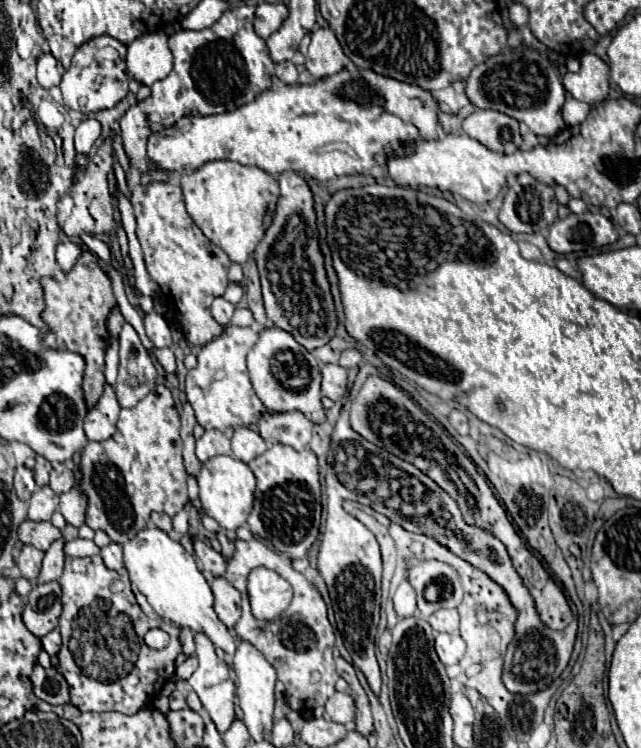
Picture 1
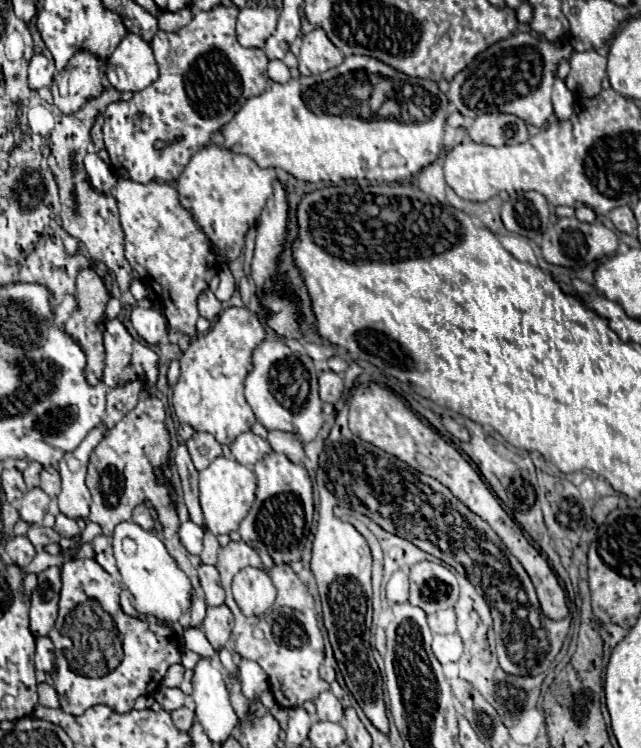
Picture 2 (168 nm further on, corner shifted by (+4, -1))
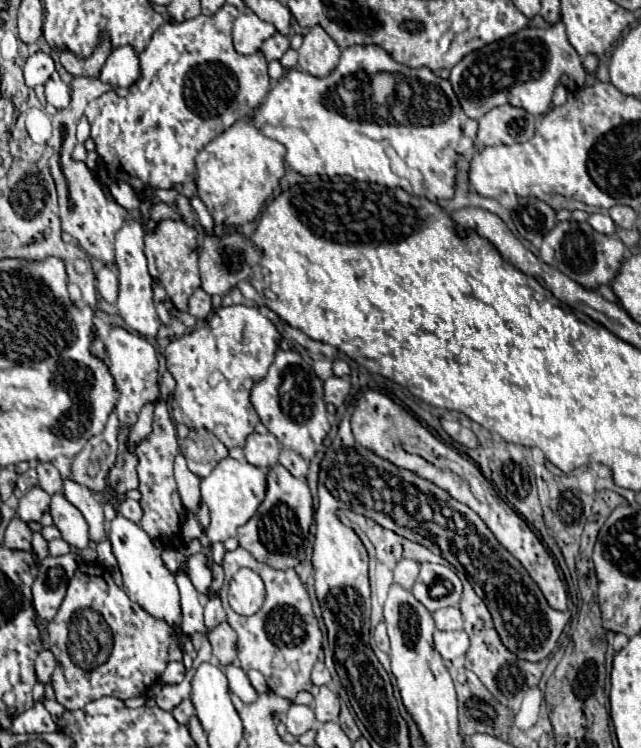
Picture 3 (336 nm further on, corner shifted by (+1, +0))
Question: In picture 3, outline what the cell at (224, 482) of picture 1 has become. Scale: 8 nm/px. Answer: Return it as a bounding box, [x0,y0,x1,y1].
[201,457,265,551]

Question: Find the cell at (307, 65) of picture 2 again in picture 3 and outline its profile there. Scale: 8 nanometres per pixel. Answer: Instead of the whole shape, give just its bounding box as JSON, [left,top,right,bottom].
[297,25,341,77]

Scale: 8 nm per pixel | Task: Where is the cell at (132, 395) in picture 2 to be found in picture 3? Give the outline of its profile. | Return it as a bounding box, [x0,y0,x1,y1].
[71,411,119,491]

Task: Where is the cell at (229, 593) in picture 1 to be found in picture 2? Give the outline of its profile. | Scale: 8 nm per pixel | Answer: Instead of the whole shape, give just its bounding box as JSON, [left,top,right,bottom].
[202,606,234,652]

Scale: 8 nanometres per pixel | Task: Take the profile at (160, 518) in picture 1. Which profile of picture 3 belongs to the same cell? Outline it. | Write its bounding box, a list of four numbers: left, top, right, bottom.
[119,499,143,523]

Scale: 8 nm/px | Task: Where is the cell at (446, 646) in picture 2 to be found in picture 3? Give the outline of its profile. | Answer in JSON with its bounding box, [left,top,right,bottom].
[435,631,469,661]

